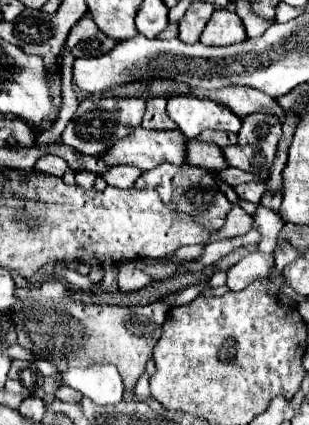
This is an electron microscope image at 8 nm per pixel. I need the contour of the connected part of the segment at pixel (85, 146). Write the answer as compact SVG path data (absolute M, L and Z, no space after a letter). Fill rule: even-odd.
M86 97L80 101L78 111L66 125L62 133L62 143L78 149L86 155L102 155L106 153L116 141L134 133L136 127L142 123L142 115L146 109L144 99L104 99L104 97Z

